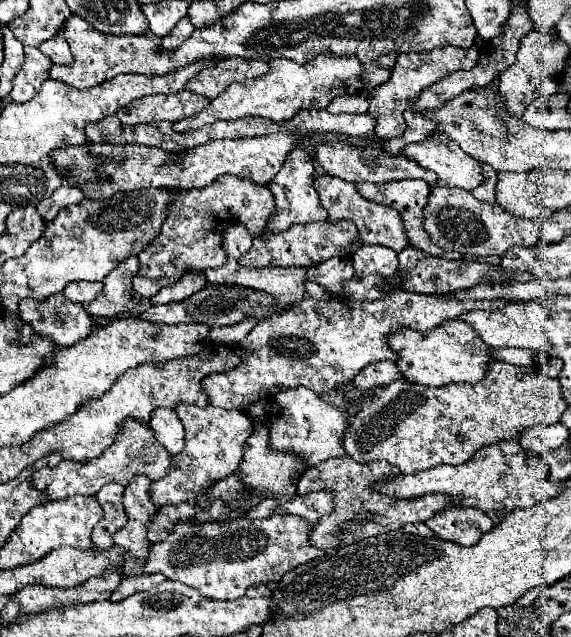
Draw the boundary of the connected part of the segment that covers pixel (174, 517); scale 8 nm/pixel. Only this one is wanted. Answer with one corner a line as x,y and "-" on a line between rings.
179,504
179,506
163,506
157,510
155,520
149,526
149,542
161,542
169,536
169,532
179,522
187,522
195,518
195,508
191,504

